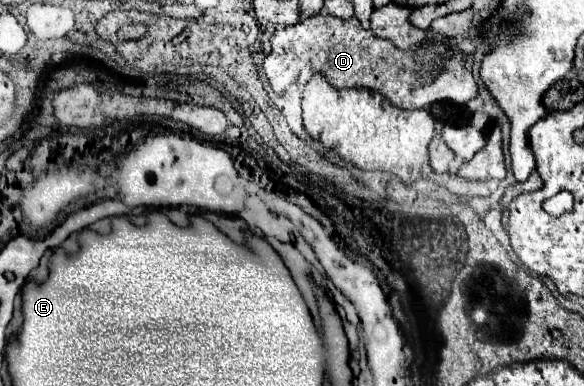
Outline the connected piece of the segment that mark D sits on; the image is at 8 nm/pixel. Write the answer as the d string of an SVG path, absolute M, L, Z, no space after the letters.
M309 16L299 20L293 26L287 24L279 24L271 44L273 44L273 52L263 60L263 72L271 82L271 88L277 94L283 94L299 76L301 68L305 68L307 64L313 66L313 72L321 72L327 76L327 80L335 86L335 88L359 88L359 86L367 86L373 90L379 90L385 98L389 98L395 106L407 108L407 110L415 110L415 108L429 108L435 102L441 100L451 100L455 104L465 104L471 98L477 96L477 82L473 80L471 68L465 62L465 54L453 46L447 38L443 40L435 40L435 32L427 30L429 42L425 40L425 44L419 44L417 48L409 50L409 52L401 52L401 48L397 48L391 40L381 40L377 36L373 36L371 30L361 28L361 22L351 16L347 20L337 18L337 16Z

